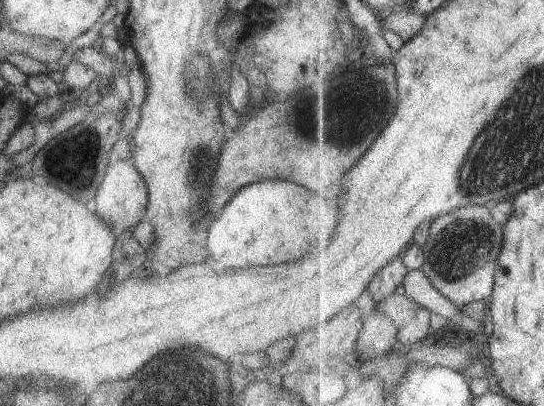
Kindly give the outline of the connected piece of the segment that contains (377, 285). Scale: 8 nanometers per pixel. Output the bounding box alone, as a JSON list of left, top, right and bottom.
[367,256,409,304]

